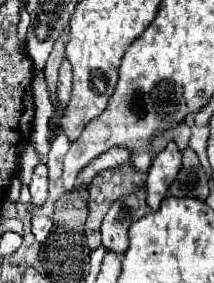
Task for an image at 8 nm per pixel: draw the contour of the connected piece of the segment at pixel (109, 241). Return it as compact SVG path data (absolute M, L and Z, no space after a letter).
M139 189L131 195L121 197L113 207L107 211L103 225L101 225L101 235L103 235L103 245L109 251L115 253L125 253L129 239L127 239L127 229L131 223L147 215L147 201L145 201L145 189Z

